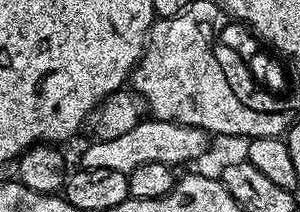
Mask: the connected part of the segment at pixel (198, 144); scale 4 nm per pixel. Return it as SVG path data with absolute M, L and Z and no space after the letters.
M149 118L141 120L127 133L122 133L122 137L92 141L92 144L81 153L79 166L83 169L118 169L118 173L126 176L149 161L178 167L180 163L198 158L205 151L208 142L210 142L208 133L198 127Z

